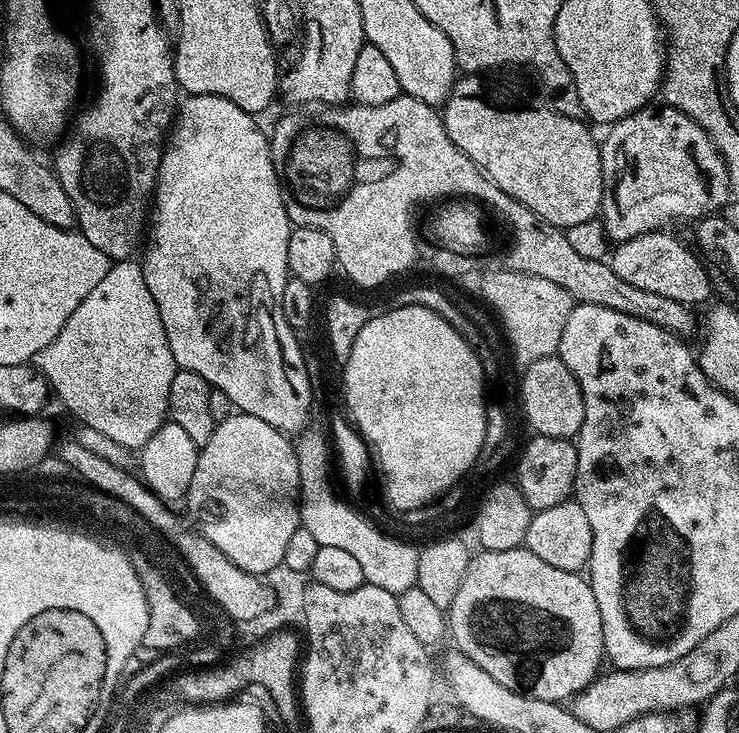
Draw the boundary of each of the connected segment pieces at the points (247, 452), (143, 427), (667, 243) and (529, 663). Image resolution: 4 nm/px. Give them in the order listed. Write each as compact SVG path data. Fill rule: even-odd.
M233 414L217 423L214 434L197 451L186 505L189 514L200 523L201 536L212 542L234 566L260 578L263 572L272 572L283 565L286 546L290 546L290 538L301 527L299 494L300 475L293 441L262 422L262 418Z
M132 258L115 261L106 278L78 302L78 310L74 310L66 326L58 330L58 338L54 338L50 346L42 346L34 361L36 371L47 378L49 389L64 399L70 415L77 416L80 424L94 426L94 430L107 434L118 446L129 450L143 448L169 419L170 382L174 382L178 370L174 354L170 354L162 314L158 314L158 302L154 302L154 294L150 294L146 286L143 267L134 261Z
M657 230L619 241L610 257L614 274L618 274L622 282L630 282L630 286L638 286L638 290L650 290L650 294L662 294L662 298L674 298L674 302L689 306L707 305L713 297L712 280L704 269L705 261L670 233L668 230Z
M523 546L514 550L481 551L479 555L473 555L469 559L466 578L462 578L462 586L458 586L458 595L454 598L452 607L446 612L450 636L456 639L455 647L469 656L482 670L490 674L491 678L500 682L502 686L509 687L512 691L557 702L564 702L574 697L577 692L582 691L597 677L602 668L600 667L600 660L605 659L602 614L598 614L598 602L594 598L591 583L581 573L558 570L558 566L550 566L546 562L542 562L542 558L538 558L538 554L534 554L530 549Z

